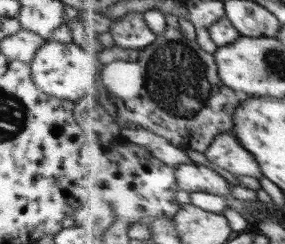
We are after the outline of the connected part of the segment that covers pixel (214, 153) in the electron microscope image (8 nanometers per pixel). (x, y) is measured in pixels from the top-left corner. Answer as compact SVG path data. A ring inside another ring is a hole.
M232 132L220 134L215 139L215 143L205 151L205 156L212 164L233 175L263 177L264 174L256 156L236 138Z

